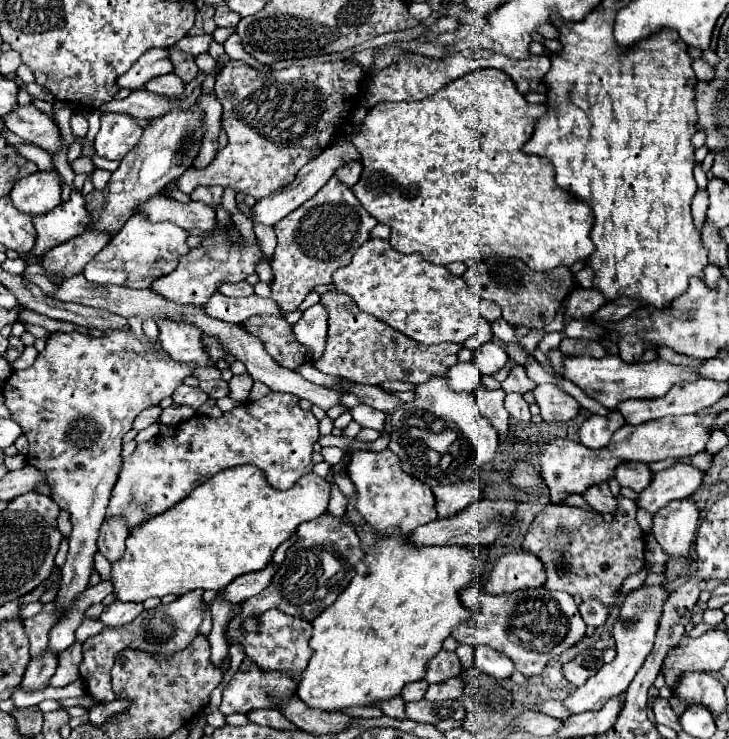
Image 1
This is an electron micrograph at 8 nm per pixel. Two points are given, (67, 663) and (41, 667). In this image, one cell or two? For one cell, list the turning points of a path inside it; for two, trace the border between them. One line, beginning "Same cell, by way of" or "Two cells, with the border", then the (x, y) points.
Two cells, with the border (49, 685), (50, 678), (54, 676), (54, 674), (56, 673), (56, 668), (58, 667), (58, 657)

